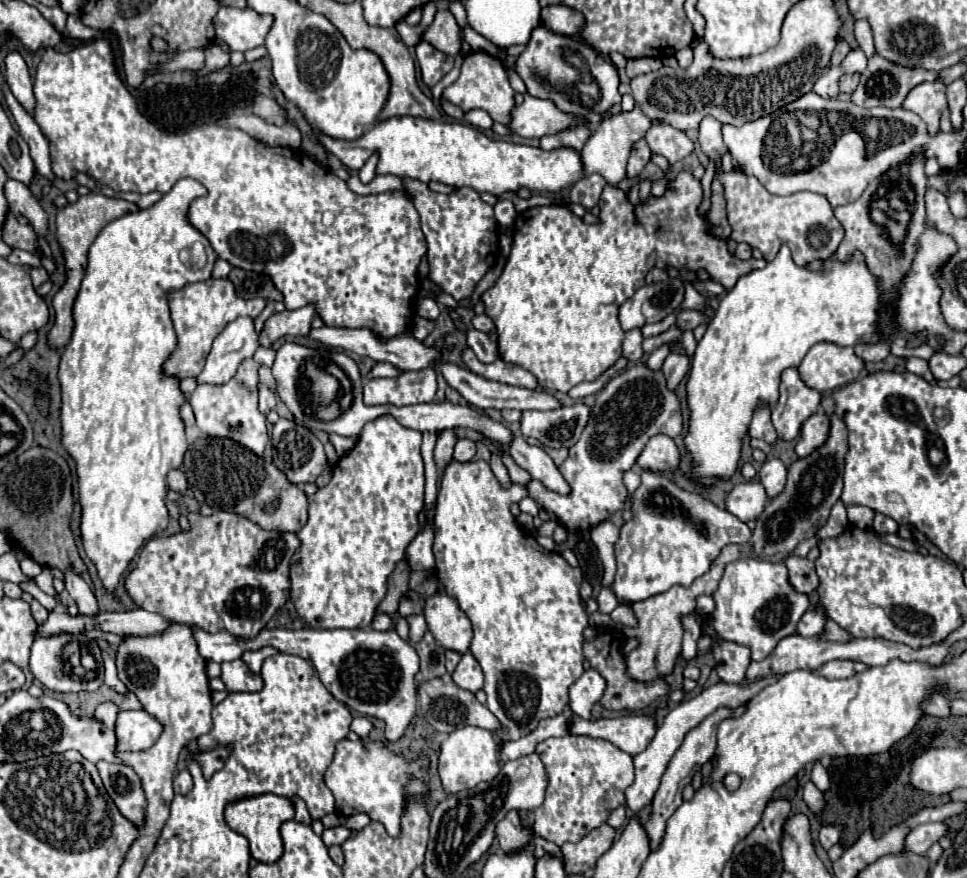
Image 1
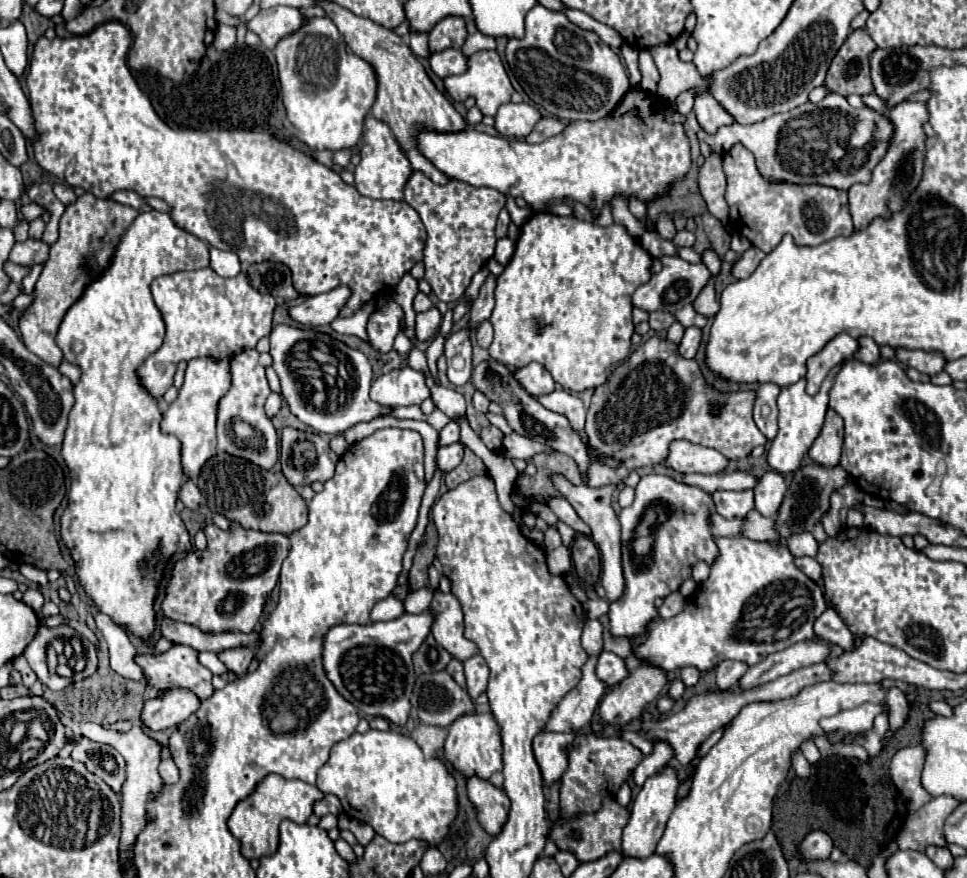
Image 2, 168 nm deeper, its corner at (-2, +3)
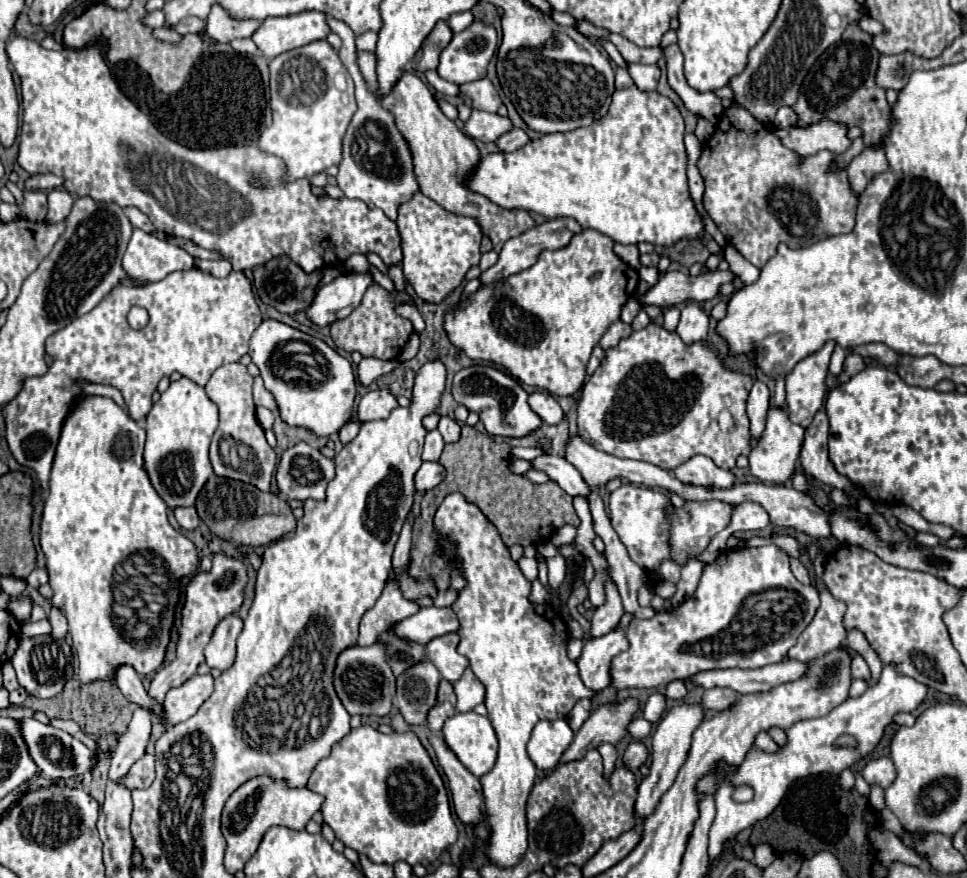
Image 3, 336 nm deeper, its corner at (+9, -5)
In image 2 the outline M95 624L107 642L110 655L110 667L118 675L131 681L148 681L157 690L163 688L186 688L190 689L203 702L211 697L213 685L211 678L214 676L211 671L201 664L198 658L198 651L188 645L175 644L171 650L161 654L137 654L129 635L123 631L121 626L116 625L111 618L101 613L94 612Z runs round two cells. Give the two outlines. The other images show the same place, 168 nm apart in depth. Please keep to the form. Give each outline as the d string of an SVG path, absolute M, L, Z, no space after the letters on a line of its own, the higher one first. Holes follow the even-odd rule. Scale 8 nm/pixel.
M95 611L94 618L96 627L107 642L111 669L131 681L144 682L143 670L136 662L137 651L129 635L108 616Z
M175 644L171 650L161 654L137 654L136 662L143 670L145 681L154 686L157 690L163 688L186 688L190 689L203 702L211 697L213 685L211 678L214 676L211 671L201 664L198 658L198 651L188 645Z

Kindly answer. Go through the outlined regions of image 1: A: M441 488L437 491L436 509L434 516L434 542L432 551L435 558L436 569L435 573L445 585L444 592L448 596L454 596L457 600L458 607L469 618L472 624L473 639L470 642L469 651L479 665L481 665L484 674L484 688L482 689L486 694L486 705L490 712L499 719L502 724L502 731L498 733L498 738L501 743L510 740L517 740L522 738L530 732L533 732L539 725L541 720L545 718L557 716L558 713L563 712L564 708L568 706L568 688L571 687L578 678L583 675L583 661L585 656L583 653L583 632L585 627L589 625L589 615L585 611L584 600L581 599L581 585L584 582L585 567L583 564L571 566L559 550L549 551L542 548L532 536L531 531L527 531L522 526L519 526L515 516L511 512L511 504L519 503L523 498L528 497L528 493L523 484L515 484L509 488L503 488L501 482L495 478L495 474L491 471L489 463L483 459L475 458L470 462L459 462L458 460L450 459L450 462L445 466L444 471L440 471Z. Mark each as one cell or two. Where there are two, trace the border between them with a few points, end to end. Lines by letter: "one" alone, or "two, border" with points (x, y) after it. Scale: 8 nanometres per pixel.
A: one

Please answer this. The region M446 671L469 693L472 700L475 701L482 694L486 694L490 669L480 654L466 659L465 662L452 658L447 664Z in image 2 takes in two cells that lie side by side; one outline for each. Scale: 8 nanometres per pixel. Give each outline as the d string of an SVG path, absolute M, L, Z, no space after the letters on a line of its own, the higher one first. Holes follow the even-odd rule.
M480 654L466 659L463 662L463 666L466 677L466 691L469 693L471 699L475 701L482 694L486 694L490 669Z
M452 658L450 663L447 664L447 673L453 677L454 681L457 682L461 688L466 690L466 677L464 675L463 662L458 659Z

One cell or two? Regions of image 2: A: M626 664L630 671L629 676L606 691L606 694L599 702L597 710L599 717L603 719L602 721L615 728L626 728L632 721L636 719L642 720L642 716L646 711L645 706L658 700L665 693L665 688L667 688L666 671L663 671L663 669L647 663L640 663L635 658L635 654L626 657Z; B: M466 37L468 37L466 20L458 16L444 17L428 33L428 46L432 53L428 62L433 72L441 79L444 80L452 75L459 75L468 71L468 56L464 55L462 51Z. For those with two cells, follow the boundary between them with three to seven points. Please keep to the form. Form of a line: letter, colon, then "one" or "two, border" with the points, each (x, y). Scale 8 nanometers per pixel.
A: one
B: two, border (461, 48), (445, 48), (432, 53)

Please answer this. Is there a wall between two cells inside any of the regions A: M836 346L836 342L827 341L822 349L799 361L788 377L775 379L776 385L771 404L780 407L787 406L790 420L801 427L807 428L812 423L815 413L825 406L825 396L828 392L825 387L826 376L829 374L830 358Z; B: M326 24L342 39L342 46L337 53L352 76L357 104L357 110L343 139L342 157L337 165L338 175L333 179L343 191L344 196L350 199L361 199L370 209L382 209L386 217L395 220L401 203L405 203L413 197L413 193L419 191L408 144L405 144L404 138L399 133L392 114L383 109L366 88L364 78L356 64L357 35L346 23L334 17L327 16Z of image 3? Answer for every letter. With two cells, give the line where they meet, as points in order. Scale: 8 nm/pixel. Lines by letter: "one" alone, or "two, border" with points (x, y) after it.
A: two, border (785, 378), (784, 390), (787, 405)
B: one

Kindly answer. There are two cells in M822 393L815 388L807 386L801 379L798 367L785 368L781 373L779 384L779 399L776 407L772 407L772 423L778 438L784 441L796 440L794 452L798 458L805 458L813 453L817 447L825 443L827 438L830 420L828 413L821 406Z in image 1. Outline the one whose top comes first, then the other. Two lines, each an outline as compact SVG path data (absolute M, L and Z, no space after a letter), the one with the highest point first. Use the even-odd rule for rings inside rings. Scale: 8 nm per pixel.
M798 367L785 368L780 376L779 399L776 407L771 408L778 438L784 441L798 438L802 424L820 408L821 395L803 382Z
M820 406L817 412L802 424L800 435L795 439L794 447L794 452L797 453L798 458L809 456L813 450L825 443L830 427L828 415L825 413L825 409Z

